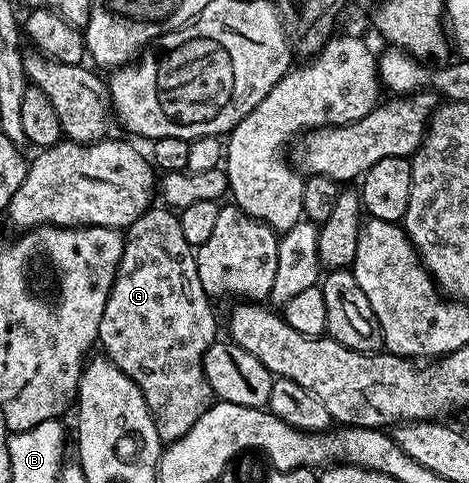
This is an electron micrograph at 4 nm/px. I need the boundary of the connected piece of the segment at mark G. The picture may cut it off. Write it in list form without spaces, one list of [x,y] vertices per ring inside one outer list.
[[[167,206],[147,208],[126,229],[124,253],[116,271],[116,281],[112,283],[112,289],[106,298],[106,310],[102,310],[98,344],[102,349],[103,355],[107,356],[110,362],[114,362],[114,366],[118,366],[118,370],[122,370],[122,374],[126,374],[126,378],[130,378],[135,382],[138,390],[142,390],[142,398],[146,398],[146,406],[154,418],[154,426],[158,430],[161,441],[171,442],[182,438],[182,434],[186,434],[186,430],[190,430],[190,426],[194,426],[194,422],[198,422],[198,418],[202,418],[202,414],[206,414],[208,407],[214,403],[214,393],[210,382],[206,382],[206,374],[204,373],[204,355],[206,350],[211,344],[217,343],[218,340],[218,336],[216,336],[216,316],[212,313],[212,304],[213,301],[206,294],[206,290],[202,290],[202,282],[198,282],[196,254],[193,245],[188,244],[186,238],[182,238],[182,226],[180,225],[179,215]]]

